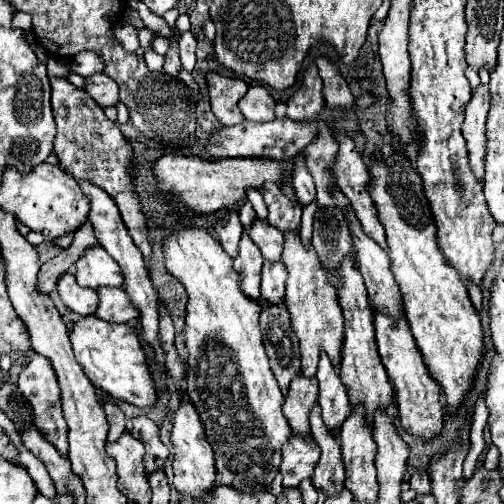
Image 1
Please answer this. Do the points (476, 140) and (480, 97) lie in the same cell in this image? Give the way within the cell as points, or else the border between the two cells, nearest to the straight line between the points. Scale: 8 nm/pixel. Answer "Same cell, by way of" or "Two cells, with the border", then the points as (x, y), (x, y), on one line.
Same cell, by way of (479, 127)

